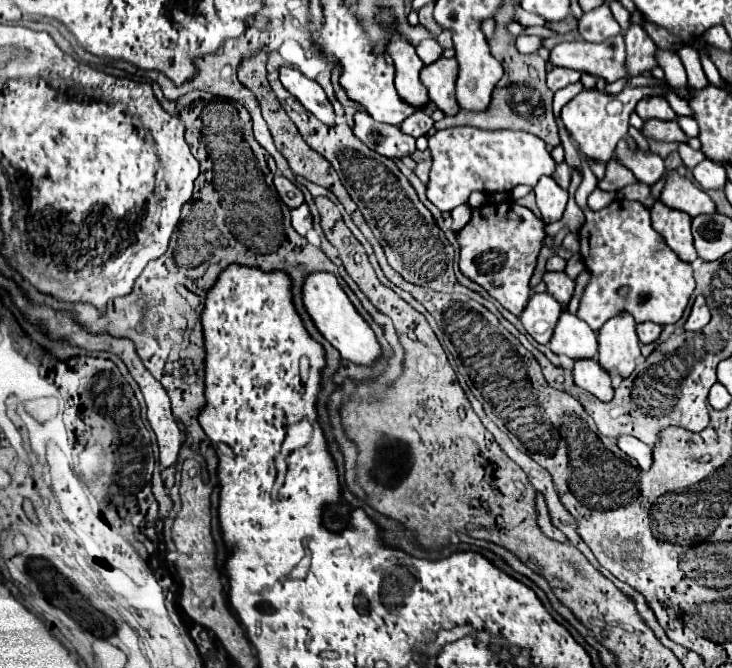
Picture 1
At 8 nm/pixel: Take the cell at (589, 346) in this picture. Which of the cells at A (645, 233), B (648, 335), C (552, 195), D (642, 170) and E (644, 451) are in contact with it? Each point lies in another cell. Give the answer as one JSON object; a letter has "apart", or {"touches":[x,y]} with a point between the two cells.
{"A":{"touches":[586,323]},"B":"apart","C":"apart","D":"apart","E":"apart"}

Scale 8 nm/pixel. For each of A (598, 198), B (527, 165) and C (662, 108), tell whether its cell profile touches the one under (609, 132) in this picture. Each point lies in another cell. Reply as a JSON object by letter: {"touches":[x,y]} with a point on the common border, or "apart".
{"A":"apart","B":"apart","C":{"touches":[647,97]}}

